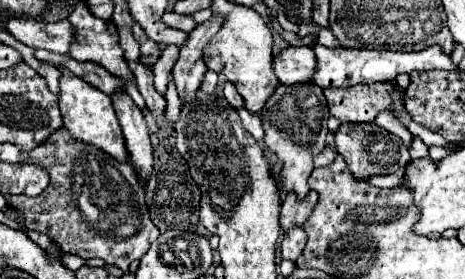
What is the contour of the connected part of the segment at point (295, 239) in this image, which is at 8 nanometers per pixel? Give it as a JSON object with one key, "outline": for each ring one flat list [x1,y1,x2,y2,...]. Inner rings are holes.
{"outline":[[292,228,292,232,288,232,288,236,284,236,280,248,282,248,282,258,296,262,306,246,306,232,302,228]]}

